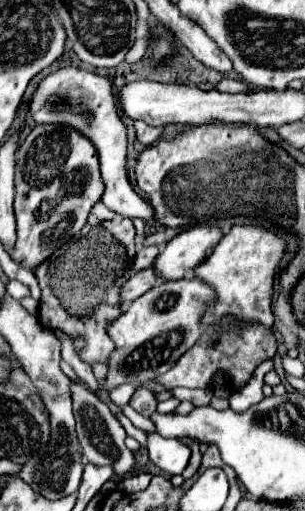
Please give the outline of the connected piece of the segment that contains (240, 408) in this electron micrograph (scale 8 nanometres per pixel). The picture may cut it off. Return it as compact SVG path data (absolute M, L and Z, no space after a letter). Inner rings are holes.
M273 359L263 361L263 363L255 369L251 381L249 381L235 397L229 397L230 408L237 411L237 413L243 413L243 411L247 411L249 407L253 407L255 403L259 403L259 401L263 399L263 393L261 393L263 377L265 377L265 373L271 371L271 369L273 369Z

